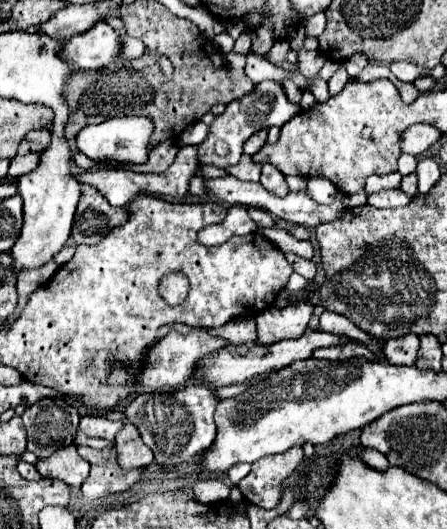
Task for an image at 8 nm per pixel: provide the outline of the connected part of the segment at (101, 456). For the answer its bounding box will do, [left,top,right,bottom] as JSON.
[78,446,142,500]

